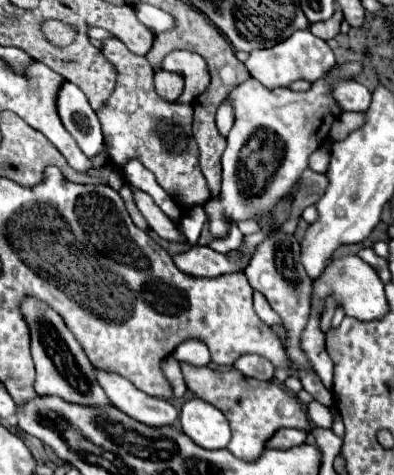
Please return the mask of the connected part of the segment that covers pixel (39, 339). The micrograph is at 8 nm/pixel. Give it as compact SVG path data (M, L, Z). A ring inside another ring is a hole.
M25 297L21 301L21 315L25 317L31 333L31 355L37 369L37 377L33 383L35 393L57 395L65 401L91 407L109 405L109 399L105 397L103 389L95 379L91 361L85 357L85 351L81 349L79 341L67 329L63 317L49 309L49 305L45 305L43 301L37 301L35 297Z

